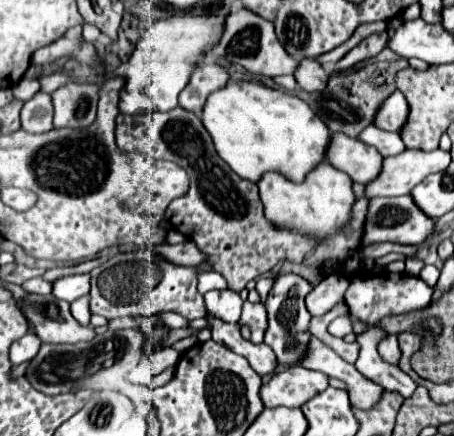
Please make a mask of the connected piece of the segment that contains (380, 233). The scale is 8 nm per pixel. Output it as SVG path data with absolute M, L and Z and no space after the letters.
M412 195L402 197L376 197L370 199L370 211L366 219L366 235L364 243L380 243L380 241L392 241L392 243L424 243L432 233L436 231L436 219L428 217L412 199Z

